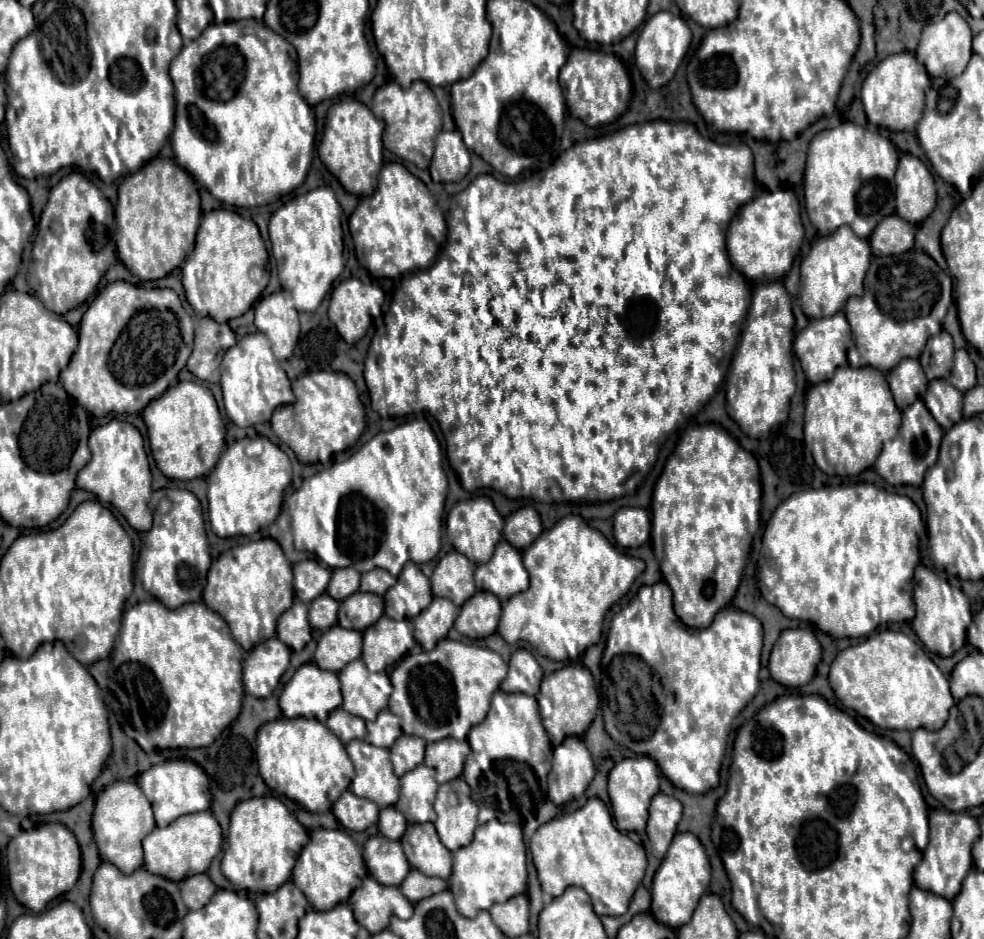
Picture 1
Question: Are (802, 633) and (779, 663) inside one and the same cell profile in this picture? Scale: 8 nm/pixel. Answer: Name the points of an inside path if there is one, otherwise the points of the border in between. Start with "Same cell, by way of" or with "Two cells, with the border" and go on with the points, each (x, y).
Same cell, by way of (780, 643)

